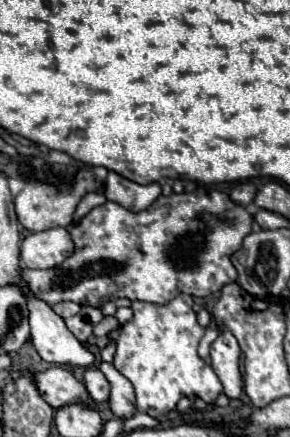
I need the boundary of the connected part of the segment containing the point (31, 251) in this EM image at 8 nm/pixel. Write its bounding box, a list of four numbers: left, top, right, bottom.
[20,228,72,268]

